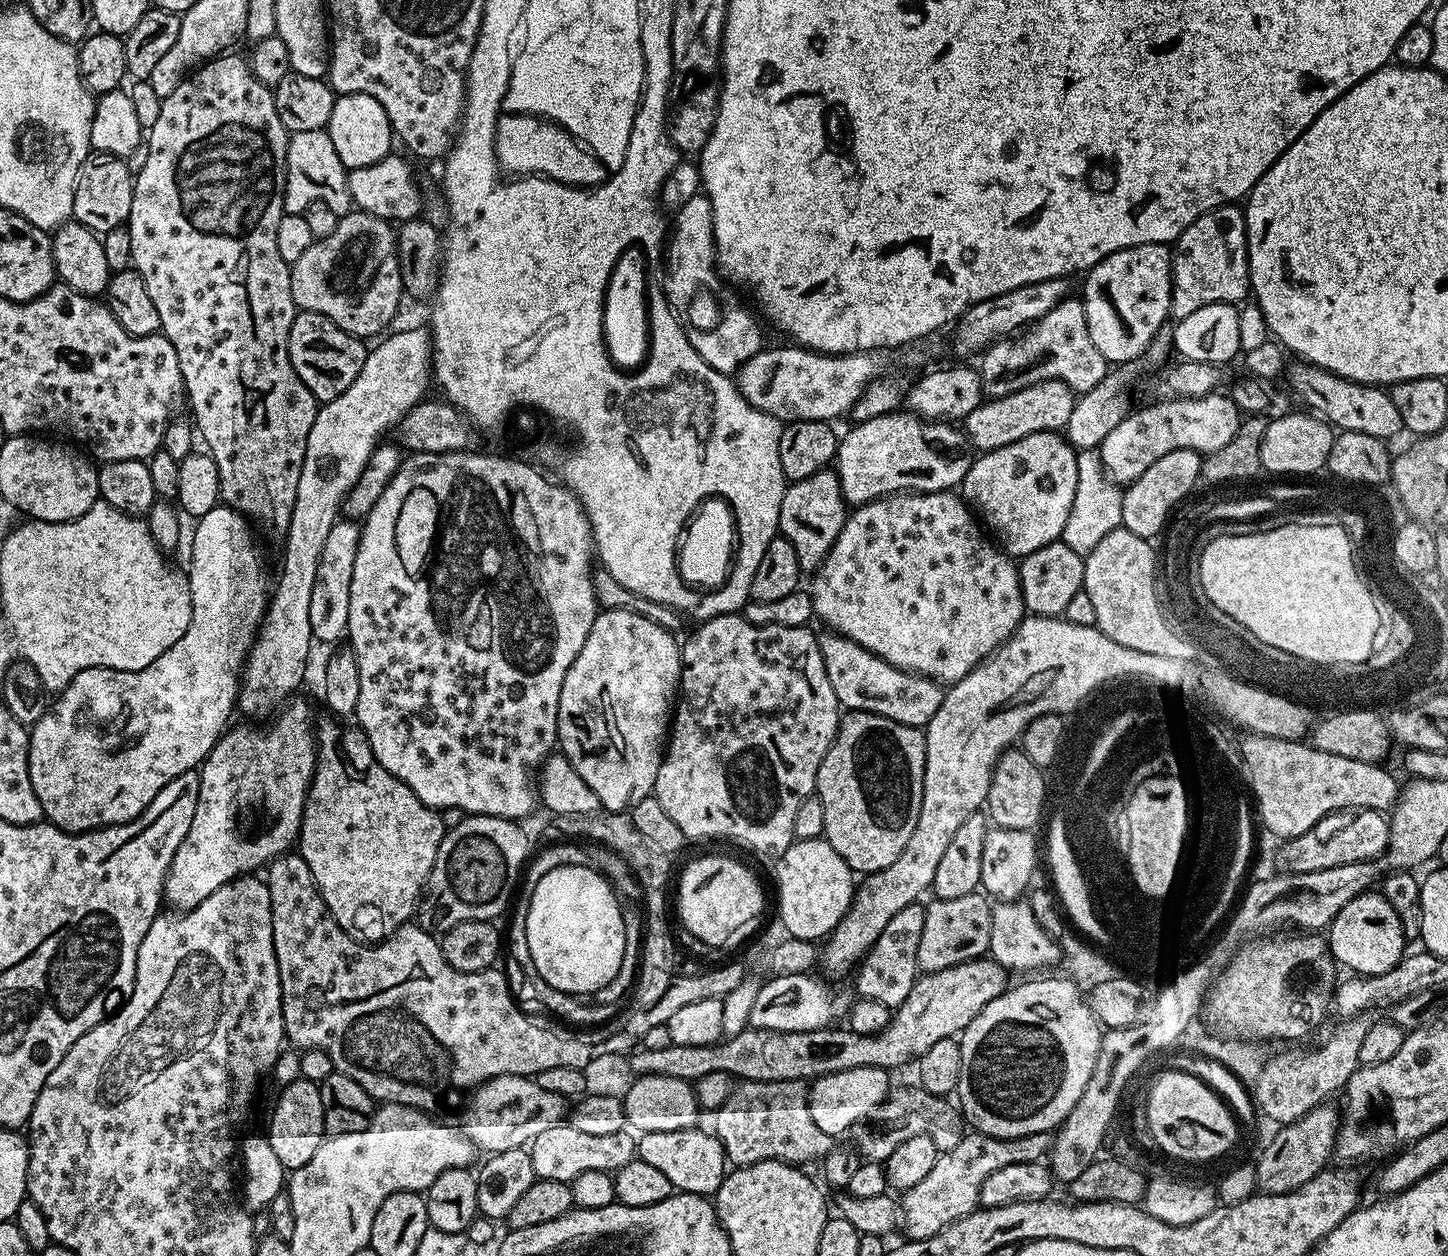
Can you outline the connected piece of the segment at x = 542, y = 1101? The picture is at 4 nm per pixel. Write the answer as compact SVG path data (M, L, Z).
M499 1076L488 1080L471 1096L472 1101L464 1112L462 1131L484 1154L525 1147L535 1136L542 1134L542 1130L550 1130L550 1126L561 1123L566 1116L565 1097L542 1090L535 1079L526 1076Z

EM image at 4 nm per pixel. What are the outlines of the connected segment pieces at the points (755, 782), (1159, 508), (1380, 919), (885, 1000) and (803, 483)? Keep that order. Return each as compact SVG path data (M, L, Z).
M728 612L725 616L710 616L707 620L697 623L697 628L688 636L688 641L683 641L680 650L680 687L678 689L678 699L674 704L674 715L670 721L670 735L666 740L666 751L664 759L660 762L658 770L658 778L656 779L656 787L654 794L658 798L658 802L662 802L662 806L666 809L666 814L670 814L670 818L674 818L674 822L678 822L678 830L682 830L682 834L686 838L692 836L696 840L737 840L740 844L745 844L748 848L753 848L756 852L773 852L779 854L784 852L794 842L794 814L798 810L798 806L802 806L802 802L816 791L816 779L818 778L818 766L822 766L822 758L826 758L826 754L830 750L830 746L834 742L836 732L840 728L840 718L842 709L838 698L834 694L834 686L830 686L830 678L826 678L826 666L822 662L822 654L820 653L820 642L817 633L811 632L811 627L805 626L774 626L773 624L751 624L743 614Z
M1194 449L1170 450L1170 454L1162 454L1158 462L1146 466L1143 474L1138 474L1132 484L1123 489L1122 527L1130 530L1130 534L1138 534L1143 540L1151 541L1164 528L1168 515L1175 510L1192 492L1192 487L1200 480L1201 453Z
M1369 890L1355 896L1350 902L1346 902L1346 906L1342 908L1339 915L1332 920L1330 925L1330 947L1333 956L1341 965L1344 964L1348 968L1353 968L1353 973L1361 976L1381 976L1395 968L1406 955L1404 943L1406 937L1404 935L1404 923L1398 918L1398 914L1394 910L1394 906L1390 906L1390 902L1379 891Z
M923 903L911 904L898 910L898 914L894 914L894 918L886 922L882 934L878 934L874 946L870 946L870 950L855 969L855 995L859 999L882 1002L890 1010L895 1010L902 1002L906 1002L906 994L910 994L918 979L916 962L918 942L922 938L922 925L926 922L924 909Z
M825 470L818 474L810 474L810 478L802 478L785 487L778 532L787 538L790 546L794 546L794 554L798 554L801 573L815 573L826 558L826 554L830 554L830 546L834 546L842 530L845 515L846 505L842 486L835 471Z

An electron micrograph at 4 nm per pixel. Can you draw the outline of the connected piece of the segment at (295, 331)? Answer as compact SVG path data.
M297 311L292 320L288 335L288 357L302 382L310 390L310 394L318 402L333 400L358 378L362 366L366 362L369 349L364 348L365 341L359 336L352 336L342 326L330 322L317 312Z

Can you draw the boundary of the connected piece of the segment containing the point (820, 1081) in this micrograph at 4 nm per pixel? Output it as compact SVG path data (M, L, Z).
M851 1068L834 1074L820 1076L817 1080L811 1081L807 1089L810 1115L814 1124L826 1135L839 1138L847 1128L855 1129L861 1122L867 1121L875 1113L878 1105L883 1103L890 1091L888 1084L889 1073L883 1068Z

